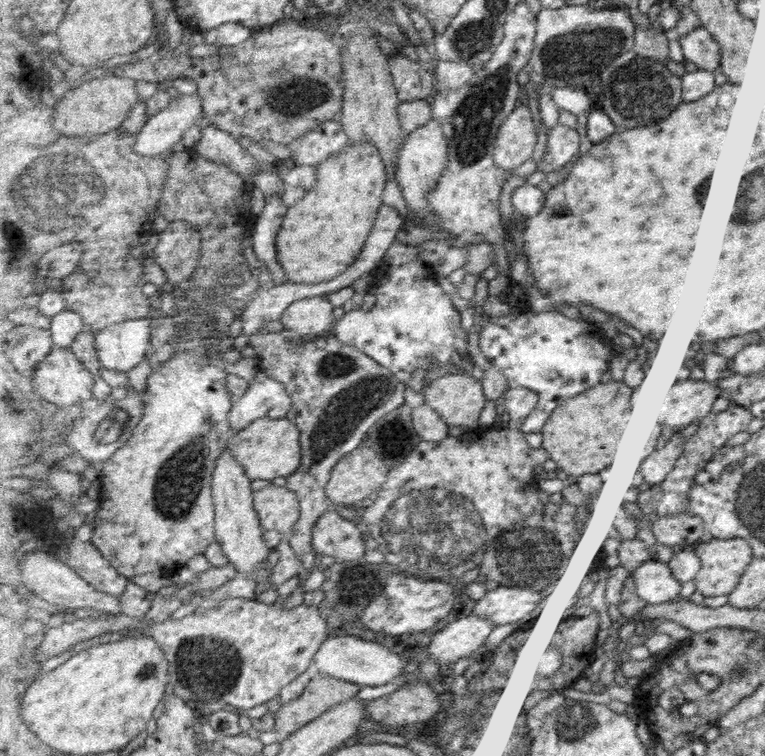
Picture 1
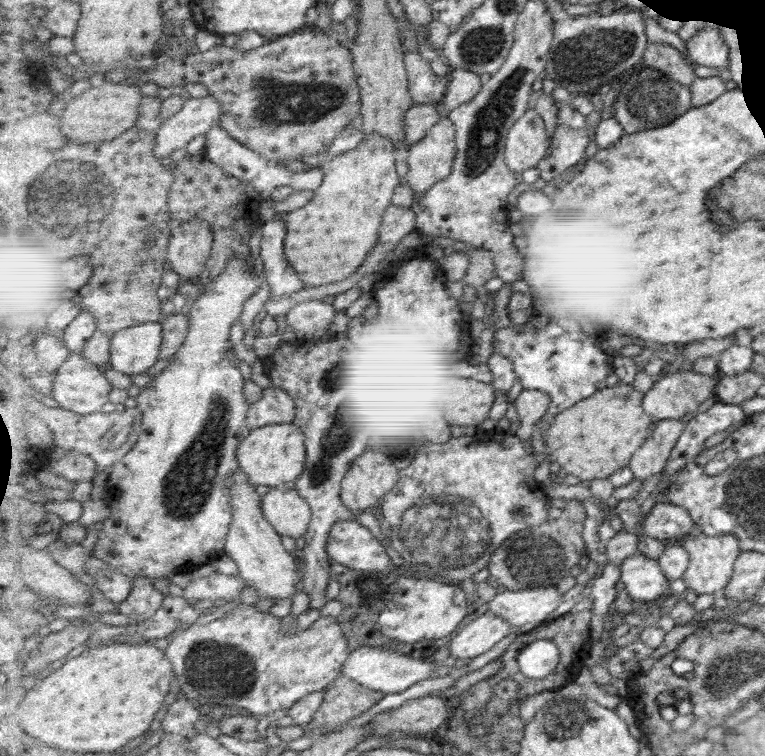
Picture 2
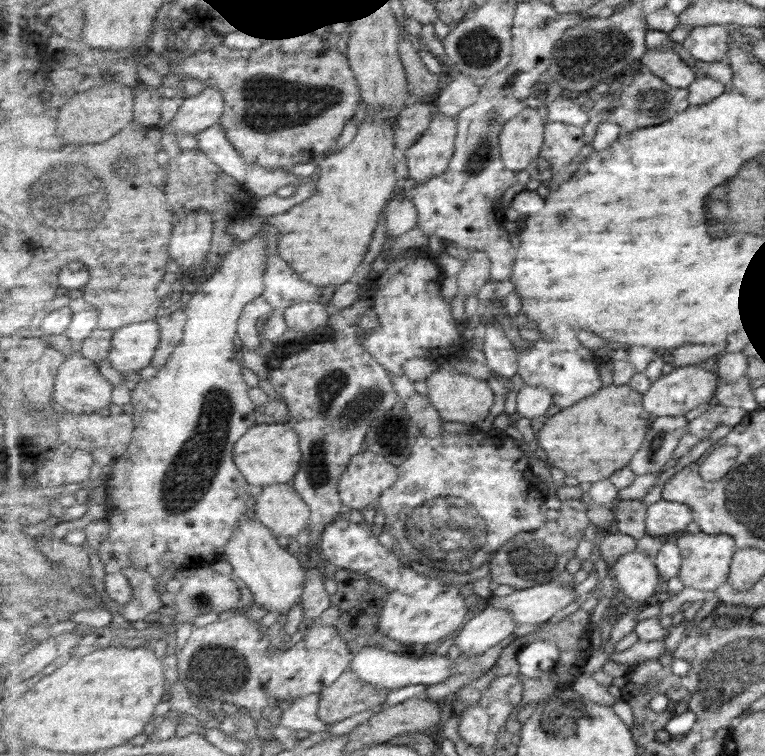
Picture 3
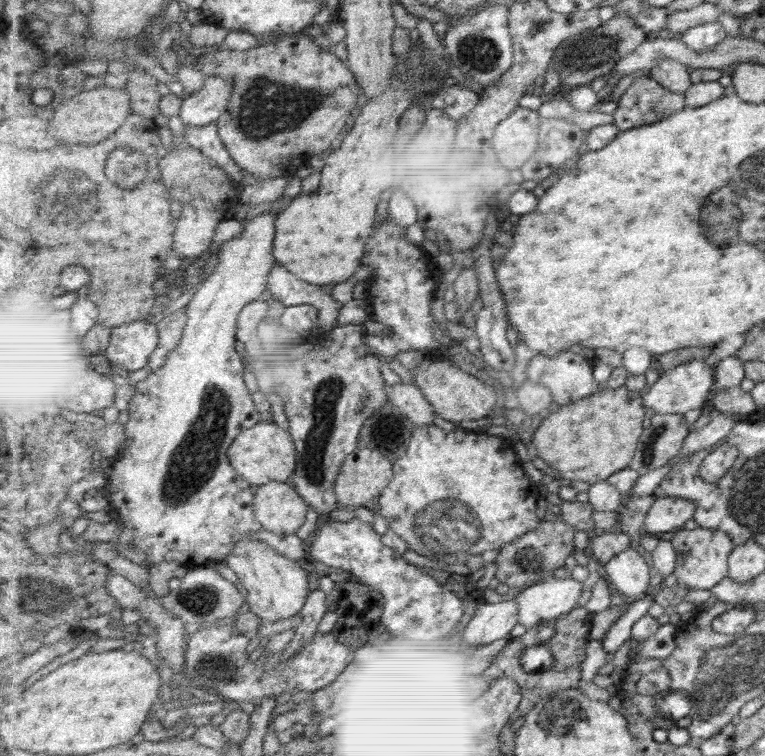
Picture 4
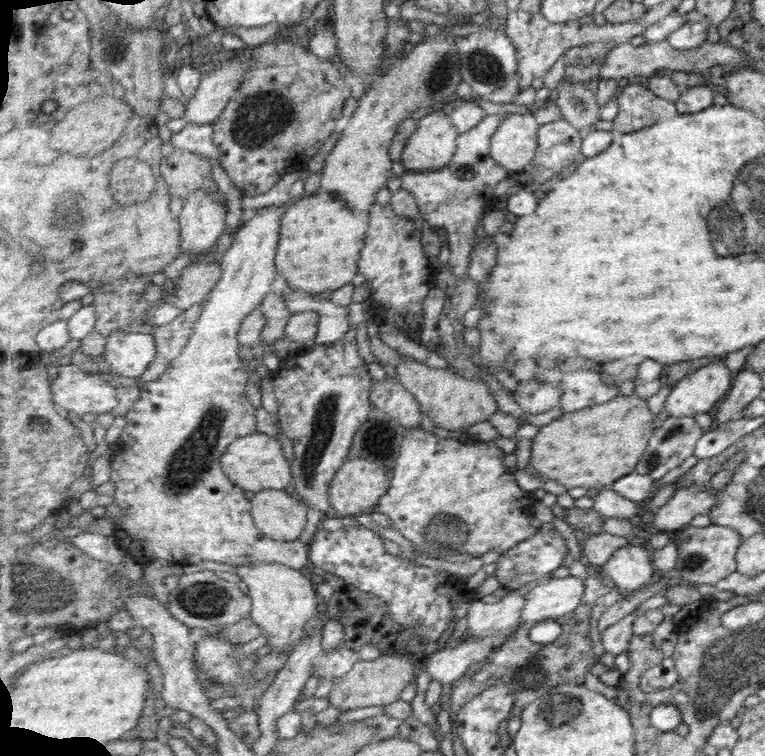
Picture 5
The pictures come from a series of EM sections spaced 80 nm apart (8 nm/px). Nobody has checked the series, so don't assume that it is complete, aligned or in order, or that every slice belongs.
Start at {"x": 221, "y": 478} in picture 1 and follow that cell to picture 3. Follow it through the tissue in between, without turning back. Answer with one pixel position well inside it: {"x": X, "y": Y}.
{"x": 274, "y": 575}

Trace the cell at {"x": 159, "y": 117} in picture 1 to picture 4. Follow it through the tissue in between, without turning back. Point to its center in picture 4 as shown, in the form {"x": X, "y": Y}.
{"x": 206, "y": 107}

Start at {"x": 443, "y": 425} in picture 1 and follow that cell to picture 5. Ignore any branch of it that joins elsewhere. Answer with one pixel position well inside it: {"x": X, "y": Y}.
{"x": 391, "y": 395}

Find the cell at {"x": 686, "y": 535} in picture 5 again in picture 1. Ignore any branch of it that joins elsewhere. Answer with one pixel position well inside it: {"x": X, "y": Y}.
{"x": 724, "y": 562}

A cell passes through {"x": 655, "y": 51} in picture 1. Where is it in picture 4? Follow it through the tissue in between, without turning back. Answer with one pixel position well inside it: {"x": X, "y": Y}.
{"x": 674, "y": 75}

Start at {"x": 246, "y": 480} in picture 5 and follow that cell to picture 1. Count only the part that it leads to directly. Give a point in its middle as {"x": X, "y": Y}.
{"x": 270, "y": 449}

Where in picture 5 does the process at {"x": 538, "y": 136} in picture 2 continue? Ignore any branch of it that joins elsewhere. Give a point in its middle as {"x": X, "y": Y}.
{"x": 515, "y": 145}

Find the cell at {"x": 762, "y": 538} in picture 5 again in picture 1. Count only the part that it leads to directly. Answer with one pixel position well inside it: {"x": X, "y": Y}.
{"x": 758, "y": 579}

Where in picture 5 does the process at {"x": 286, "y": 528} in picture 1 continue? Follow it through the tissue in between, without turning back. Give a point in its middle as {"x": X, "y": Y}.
{"x": 280, "y": 517}

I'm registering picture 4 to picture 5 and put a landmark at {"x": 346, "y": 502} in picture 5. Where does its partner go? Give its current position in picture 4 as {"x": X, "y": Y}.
{"x": 347, "y": 490}

